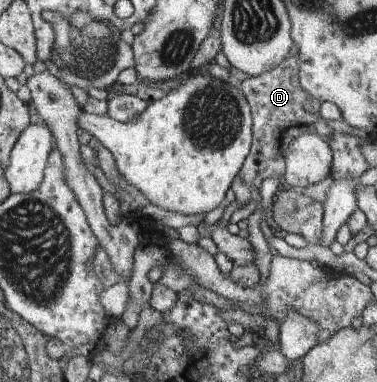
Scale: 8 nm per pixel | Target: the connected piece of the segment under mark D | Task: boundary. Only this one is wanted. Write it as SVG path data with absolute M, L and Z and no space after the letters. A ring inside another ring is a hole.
M298 56L285 57L275 68L241 82L234 82L249 105L252 118L252 139L249 152L237 176L248 186L251 193L257 193L263 179L275 176L283 181L285 155L290 142L303 133L315 133L313 123L319 114L308 112L303 107L305 100L313 99L298 83Z

